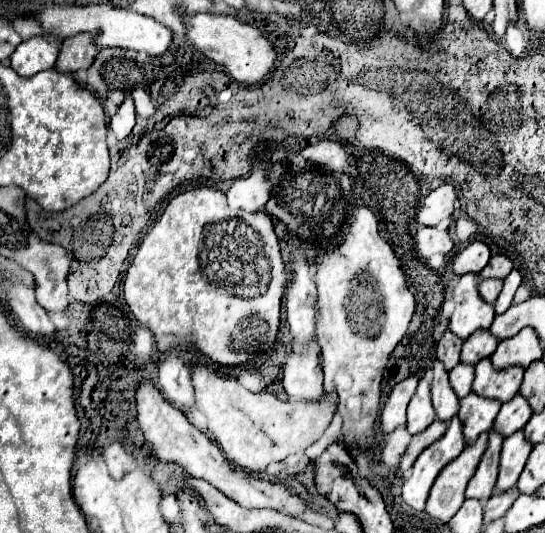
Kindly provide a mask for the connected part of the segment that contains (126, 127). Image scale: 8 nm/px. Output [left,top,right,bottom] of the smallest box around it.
[109,96,135,140]

